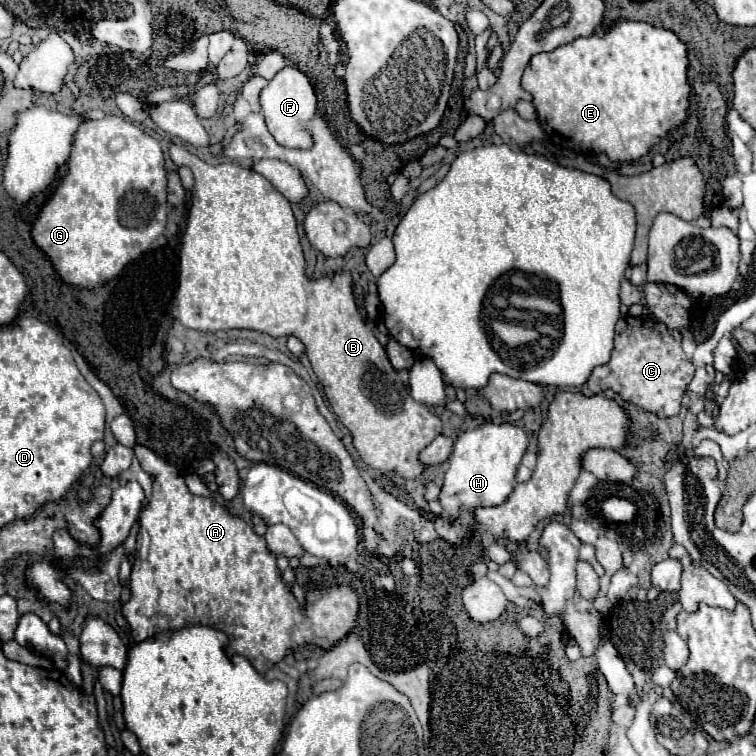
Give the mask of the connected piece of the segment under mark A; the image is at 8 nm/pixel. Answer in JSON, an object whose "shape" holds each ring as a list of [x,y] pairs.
{"shape":[[[135,445],[133,447],[135,455],[139,457],[141,461],[141,467],[147,471],[147,473],[153,473],[155,479],[153,479],[153,495],[149,499],[149,505],[143,509],[141,513],[141,529],[139,537],[137,537],[136,558],[133,561],[133,571],[131,571],[131,599],[123,605],[123,615],[125,619],[129,621],[131,625],[131,635],[133,635],[133,641],[135,643],[141,643],[145,639],[151,639],[153,635],[161,633],[161,631],[177,631],[177,629],[183,629],[183,627],[191,627],[191,625],[205,625],[205,627],[213,627],[213,629],[219,629],[223,631],[227,637],[229,637],[229,653],[231,655],[243,655],[245,659],[249,659],[249,663],[259,671],[259,673],[265,673],[269,671],[275,663],[283,661],[285,655],[299,647],[299,645],[305,645],[305,643],[311,643],[311,645],[317,645],[317,647],[323,647],[323,649],[331,649],[339,639],[343,639],[353,627],[355,627],[355,621],[357,621],[357,613],[359,613],[359,597],[355,593],[355,589],[351,585],[333,585],[333,587],[325,587],[325,589],[317,589],[317,587],[307,587],[305,591],[305,603],[299,603],[293,595],[291,595],[291,589],[287,587],[287,583],[283,581],[279,569],[277,569],[277,557],[275,555],[269,555],[269,549],[265,547],[265,539],[261,535],[257,535],[253,531],[253,527],[239,515],[233,515],[227,507],[219,505],[215,499],[209,499],[209,497],[201,497],[201,495],[193,495],[189,491],[189,487],[185,485],[185,477],[179,473],[179,469],[175,465],[169,465],[165,463],[163,459],[159,459],[151,449],[147,447],[141,447],[141,445]]]}

